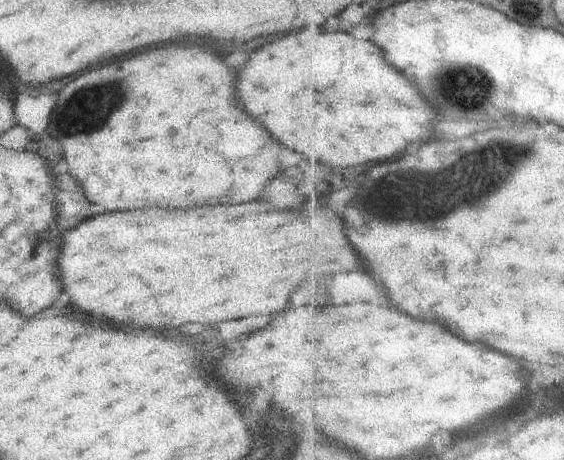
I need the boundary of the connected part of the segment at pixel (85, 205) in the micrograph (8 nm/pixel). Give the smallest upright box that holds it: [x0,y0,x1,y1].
[55,173,108,229]

